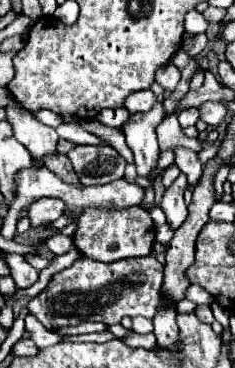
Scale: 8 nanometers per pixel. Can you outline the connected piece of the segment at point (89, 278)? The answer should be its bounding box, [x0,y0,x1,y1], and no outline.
[28,255,164,329]

